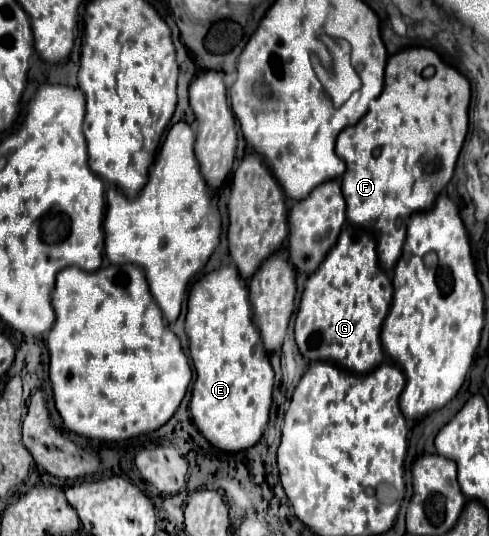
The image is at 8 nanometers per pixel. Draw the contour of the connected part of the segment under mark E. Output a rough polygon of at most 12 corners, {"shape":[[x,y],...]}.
{"shape":[[236,266],[192,286],[194,424],[254,446],[274,370]]}

